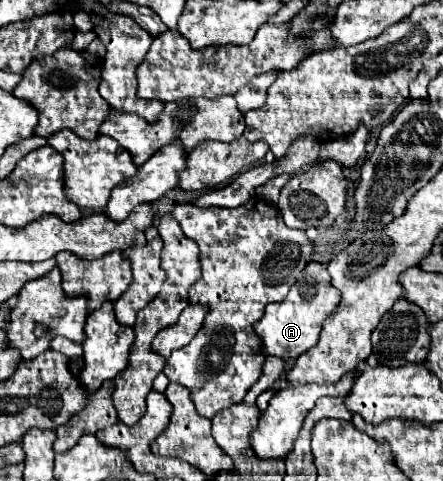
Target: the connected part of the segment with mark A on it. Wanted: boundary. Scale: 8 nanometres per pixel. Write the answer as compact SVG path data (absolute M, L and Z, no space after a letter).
M310 262L304 268L304 276L290 288L288 296L282 302L268 304L264 316L252 326L254 332L262 338L262 352L266 356L278 356L278 358L298 358L306 350L310 350L320 336L322 322L334 308L338 306L338 290L330 284L330 274L324 264Z

